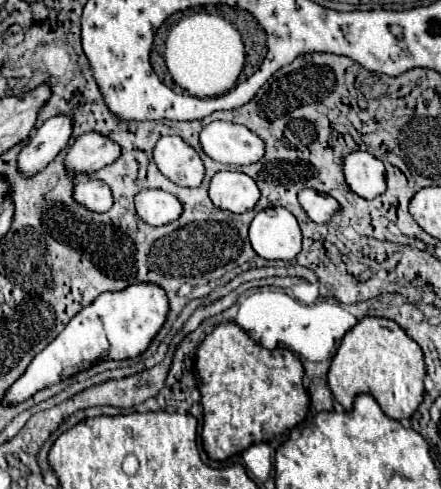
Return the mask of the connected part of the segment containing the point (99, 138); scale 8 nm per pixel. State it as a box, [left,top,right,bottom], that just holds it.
[67,131,121,175]

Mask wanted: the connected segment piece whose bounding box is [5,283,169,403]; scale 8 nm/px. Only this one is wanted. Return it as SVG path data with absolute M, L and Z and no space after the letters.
M133 283L121 291L105 291L101 293L91 305L83 307L69 323L67 327L55 337L53 343L49 343L27 367L25 375L19 377L13 387L7 391L5 399L7 403L19 403L29 399L33 393L37 393L43 387L49 387L53 383L59 383L65 377L65 369L73 367L73 365L83 365L83 367L91 367L97 361L103 359L129 359L129 357L137 357L143 351L147 351L147 347L151 345L153 337L159 333L159 329L163 327L165 319L169 313L169 297L165 293L163 287L155 285L155 283Z

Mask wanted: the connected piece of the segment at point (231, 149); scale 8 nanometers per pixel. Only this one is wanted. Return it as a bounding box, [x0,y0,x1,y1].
[199,121,265,165]

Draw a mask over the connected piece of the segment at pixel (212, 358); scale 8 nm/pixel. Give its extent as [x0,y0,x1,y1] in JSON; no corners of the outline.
[194,323,311,461]

